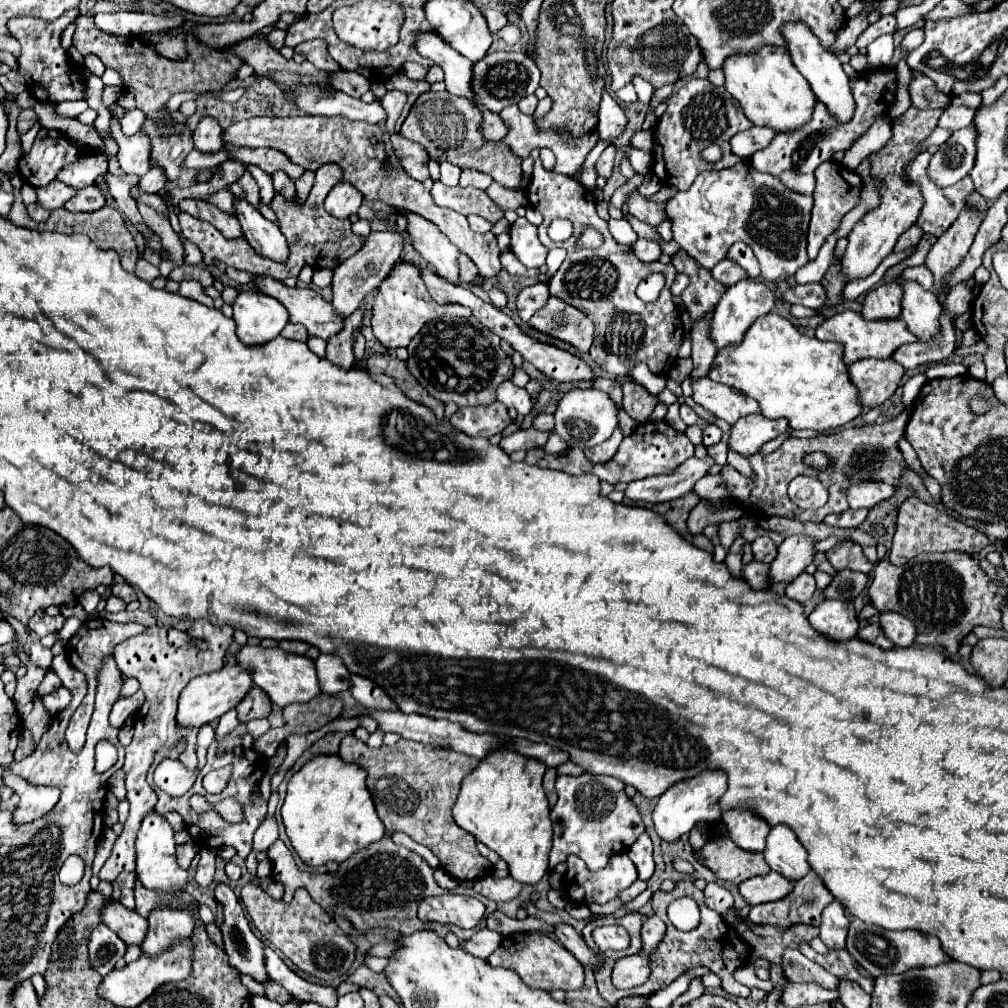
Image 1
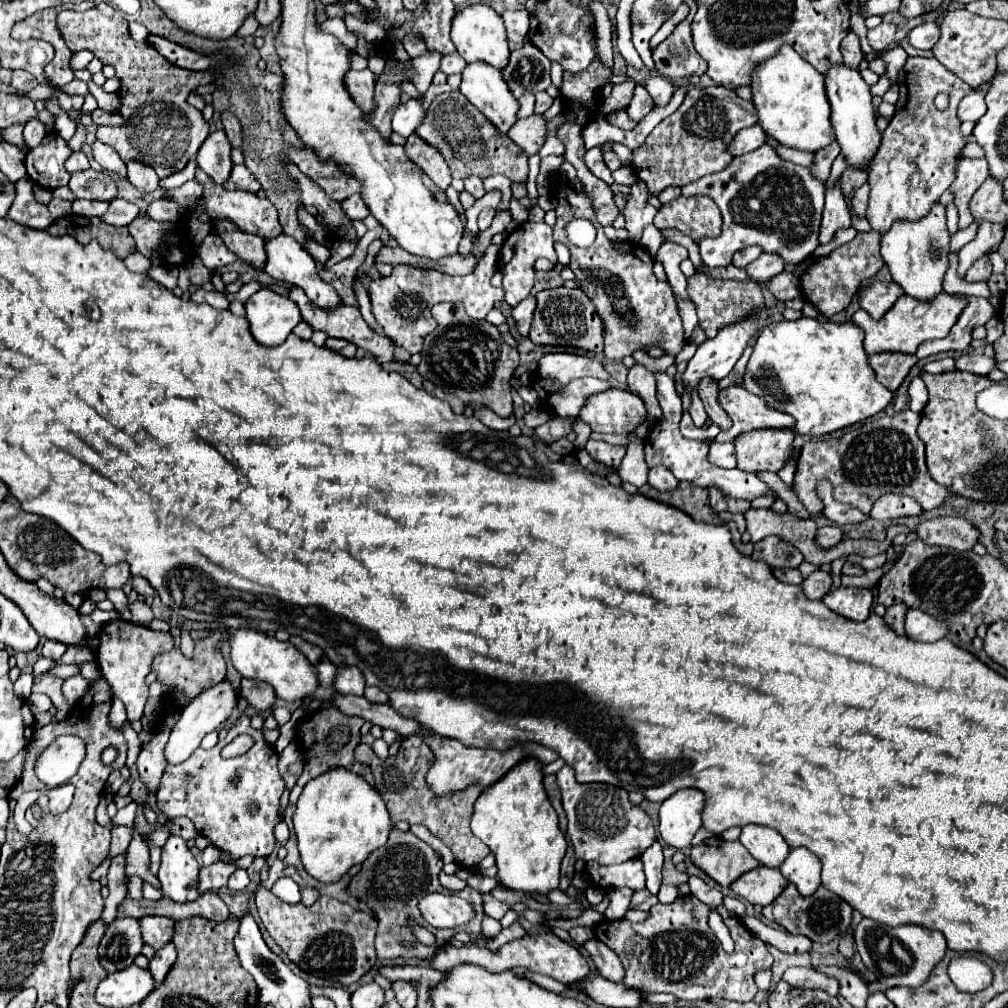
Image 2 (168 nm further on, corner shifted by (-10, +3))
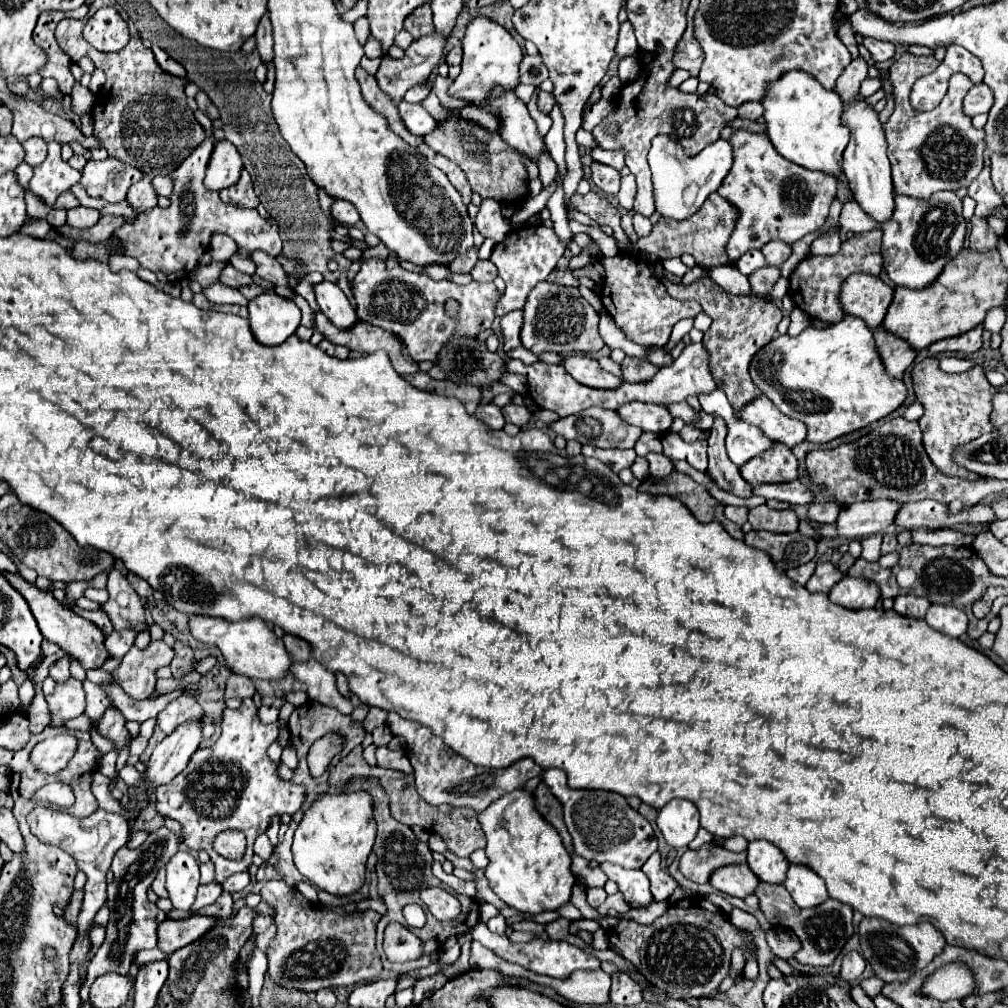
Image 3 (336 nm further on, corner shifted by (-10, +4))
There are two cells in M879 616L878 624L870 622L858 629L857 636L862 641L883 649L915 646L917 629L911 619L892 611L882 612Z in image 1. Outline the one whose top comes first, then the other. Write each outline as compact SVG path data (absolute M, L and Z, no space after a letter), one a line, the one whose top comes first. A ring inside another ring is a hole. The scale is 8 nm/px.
M892 611L882 612L879 616L884 635L895 644L895 647L915 646L917 629L911 619Z
M872 623L868 624L868 626L864 626L863 628L858 629L857 636L862 639L862 641L871 643L872 645L876 645L883 649L889 649L895 647L895 644L884 635L880 623Z

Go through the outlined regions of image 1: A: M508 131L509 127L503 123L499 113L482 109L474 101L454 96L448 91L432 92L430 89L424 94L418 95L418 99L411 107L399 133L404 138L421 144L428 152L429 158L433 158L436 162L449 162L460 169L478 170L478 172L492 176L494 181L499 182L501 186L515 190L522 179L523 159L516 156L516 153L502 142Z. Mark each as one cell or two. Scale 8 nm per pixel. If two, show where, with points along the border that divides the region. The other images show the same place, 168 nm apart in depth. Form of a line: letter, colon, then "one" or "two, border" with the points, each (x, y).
A: two, border (483, 109), (481, 123), (483, 136), (491, 140), (501, 141)

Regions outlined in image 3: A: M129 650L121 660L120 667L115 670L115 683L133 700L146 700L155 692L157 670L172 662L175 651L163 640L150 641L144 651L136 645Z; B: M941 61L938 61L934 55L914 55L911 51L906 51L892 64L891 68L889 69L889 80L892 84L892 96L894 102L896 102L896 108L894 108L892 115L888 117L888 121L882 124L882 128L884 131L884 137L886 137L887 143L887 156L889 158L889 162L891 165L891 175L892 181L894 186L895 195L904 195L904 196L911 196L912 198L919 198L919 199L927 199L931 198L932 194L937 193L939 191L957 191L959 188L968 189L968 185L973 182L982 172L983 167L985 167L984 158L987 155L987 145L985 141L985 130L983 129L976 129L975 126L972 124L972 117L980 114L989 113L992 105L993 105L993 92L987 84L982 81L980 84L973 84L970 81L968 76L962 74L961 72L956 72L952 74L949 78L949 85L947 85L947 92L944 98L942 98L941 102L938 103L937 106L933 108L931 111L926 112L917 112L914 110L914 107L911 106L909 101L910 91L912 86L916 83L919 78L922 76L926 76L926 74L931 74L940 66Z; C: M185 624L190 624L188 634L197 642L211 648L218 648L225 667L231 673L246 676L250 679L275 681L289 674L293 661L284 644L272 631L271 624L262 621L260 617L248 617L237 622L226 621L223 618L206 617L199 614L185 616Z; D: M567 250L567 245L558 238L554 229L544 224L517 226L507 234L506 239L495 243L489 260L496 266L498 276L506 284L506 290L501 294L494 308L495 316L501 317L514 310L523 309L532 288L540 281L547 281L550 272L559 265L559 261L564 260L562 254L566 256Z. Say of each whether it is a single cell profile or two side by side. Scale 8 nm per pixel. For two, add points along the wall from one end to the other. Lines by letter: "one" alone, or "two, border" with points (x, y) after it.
A: one
B: two, border (974, 84), (965, 94), (962, 101), (962, 110), (971, 117)
C: one
D: one

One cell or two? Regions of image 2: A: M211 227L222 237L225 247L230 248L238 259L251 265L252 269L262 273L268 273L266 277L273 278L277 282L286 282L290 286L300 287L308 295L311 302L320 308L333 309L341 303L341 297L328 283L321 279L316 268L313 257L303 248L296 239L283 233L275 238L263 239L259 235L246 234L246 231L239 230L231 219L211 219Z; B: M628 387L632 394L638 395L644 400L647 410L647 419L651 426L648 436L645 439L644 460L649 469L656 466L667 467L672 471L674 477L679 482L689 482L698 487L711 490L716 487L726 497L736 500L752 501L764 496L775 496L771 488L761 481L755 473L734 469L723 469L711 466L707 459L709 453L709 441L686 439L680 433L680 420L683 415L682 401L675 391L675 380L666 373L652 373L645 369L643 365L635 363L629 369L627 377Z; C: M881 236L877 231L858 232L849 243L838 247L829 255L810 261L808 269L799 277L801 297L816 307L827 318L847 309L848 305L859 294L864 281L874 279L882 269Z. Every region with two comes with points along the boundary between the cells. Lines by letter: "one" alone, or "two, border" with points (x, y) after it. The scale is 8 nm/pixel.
A: two, border (265, 240), (265, 261), (262, 271)
B: two, border (655, 374), (656, 396), (662, 414), (651, 426)
C: one

